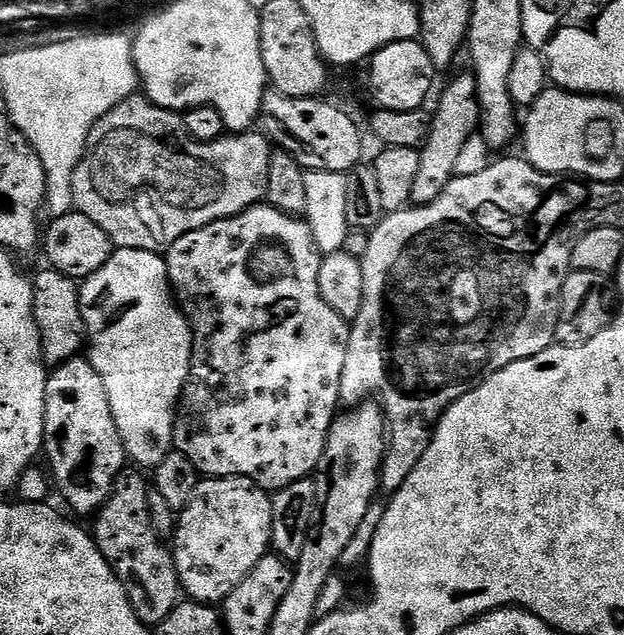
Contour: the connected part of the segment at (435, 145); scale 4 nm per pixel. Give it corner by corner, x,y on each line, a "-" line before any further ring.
465,72
453,78
445,86
441,99
437,102
437,111
431,114
429,133
426,134
420,147
419,172
411,188
411,203
415,206
426,206
440,196
443,188
455,177
458,157
462,154
463,144
478,133
481,125
481,109
477,99
477,81
471,72

